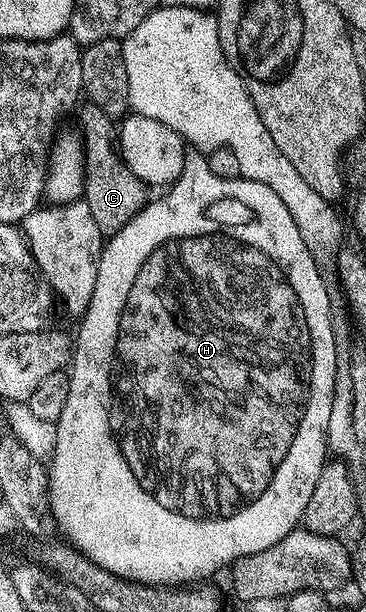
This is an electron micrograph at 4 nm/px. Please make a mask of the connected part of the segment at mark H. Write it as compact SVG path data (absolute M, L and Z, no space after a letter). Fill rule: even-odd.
M192 150L184 157L184 169L174 183L167 189L165 196L149 199L145 208L140 211L134 219L126 222L126 226L122 226L122 230L111 233L107 237L104 250L100 254L100 265L98 266L98 278L94 282L94 294L90 298L90 306L84 311L82 319L79 321L80 333L74 336L74 351L72 354L72 362L70 365L70 394L66 398L66 410L62 410L62 414L55 422L56 426L56 449L50 461L48 468L48 487L52 494L52 513L56 518L56 522L61 533L65 532L67 539L71 541L77 552L81 552L88 559L92 560L98 566L102 566L106 570L110 570L110 574L120 576L123 580L136 580L140 584L154 584L157 586L188 586L191 580L204 580L207 576L215 574L219 568L227 569L235 560L242 558L246 554L258 554L258 550L266 550L270 546L274 546L274 542L278 542L282 538L286 538L286 534L290 534L298 527L304 519L304 511L310 502L310 494L314 494L314 486L318 482L318 474L322 474L326 457L329 455L328 446L328 423L330 422L330 406L334 402L334 382L336 381L336 335L332 329L332 303L328 297L329 285L324 284L324 280L320 277L320 268L316 265L316 260L312 257L309 241L304 239L304 235L297 228L294 218L290 214L290 210L282 202L282 198L278 198L278 194L274 194L274 190L270 190L270 186L266 186L257 180L246 180L243 178L218 178L218 174L214 174L214 170L210 170L208 158L205 153L199 150ZM200 234L214 234L214 238L200 238ZM180 238L194 240L194 242L186 242L182 248L182 254L186 258L186 262L192 264L192 268L196 268L198 276L174 276L172 282L168 282L168 278L162 280L162 276L152 276L150 278L150 270L148 270L148 258L150 258L150 250L160 242L166 240L168 242L176 242ZM272 256L288 256L288 276L282 269L276 265L276 260Z

